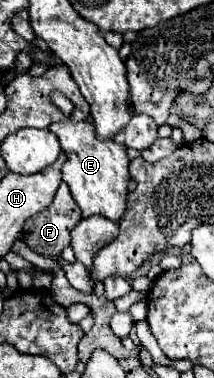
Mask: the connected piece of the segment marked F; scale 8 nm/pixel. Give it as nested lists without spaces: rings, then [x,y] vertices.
[[[62,182],[52,204],[24,222],[26,244],[42,256],[58,258],[70,246],[70,230],[80,222],[82,214],[68,186]]]

